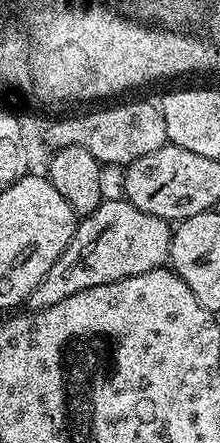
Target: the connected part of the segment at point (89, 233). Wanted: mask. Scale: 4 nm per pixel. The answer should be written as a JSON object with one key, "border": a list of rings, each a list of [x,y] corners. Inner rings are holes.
{"border":[[[127,200],[103,201],[99,209],[85,215],[77,223],[69,250],[65,250],[56,260],[56,264],[48,268],[45,282],[30,293],[29,305],[41,308],[60,304],[60,300],[76,296],[78,290],[96,288],[102,282],[124,280],[127,274],[139,274],[152,268],[165,267],[171,233],[167,219],[136,210]]]}

